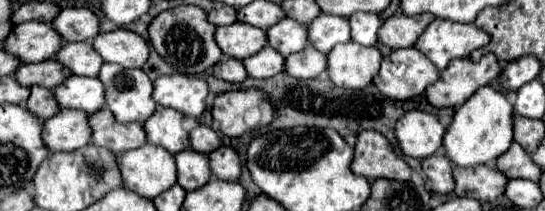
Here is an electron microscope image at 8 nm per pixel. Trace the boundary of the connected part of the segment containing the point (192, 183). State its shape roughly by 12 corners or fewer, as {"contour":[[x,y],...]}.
{"contour":[[187,148],[175,154],[177,182],[187,192],[211,178],[209,156]]}

